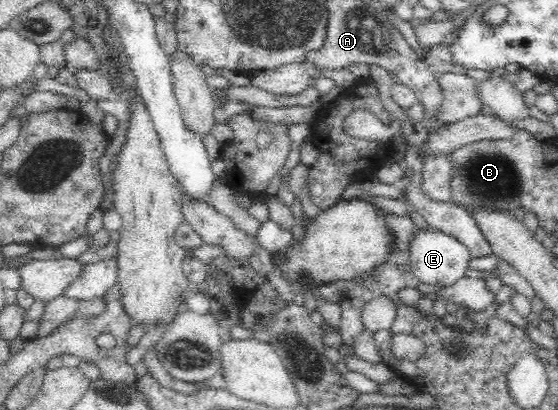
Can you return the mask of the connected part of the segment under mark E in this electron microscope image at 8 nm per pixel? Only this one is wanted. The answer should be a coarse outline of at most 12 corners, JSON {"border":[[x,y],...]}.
{"border":[[439,229],[411,240],[413,274],[443,287],[471,275],[471,251]]}

